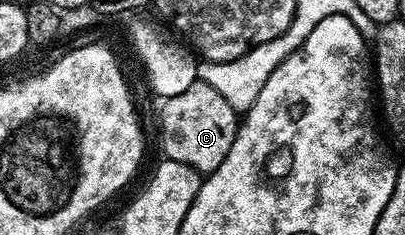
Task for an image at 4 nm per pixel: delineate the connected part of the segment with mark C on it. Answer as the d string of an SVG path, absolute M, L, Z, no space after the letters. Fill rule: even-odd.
M198 79L189 87L185 87L181 95L166 98L162 105L163 110L159 113L159 137L163 140L162 156L169 161L185 163L201 175L212 173L225 159L225 155L229 155L229 147L233 147L235 132L241 124L236 109L229 107L229 103L225 103L225 99L221 99L221 95L213 91L213 87L209 87L204 81Z

